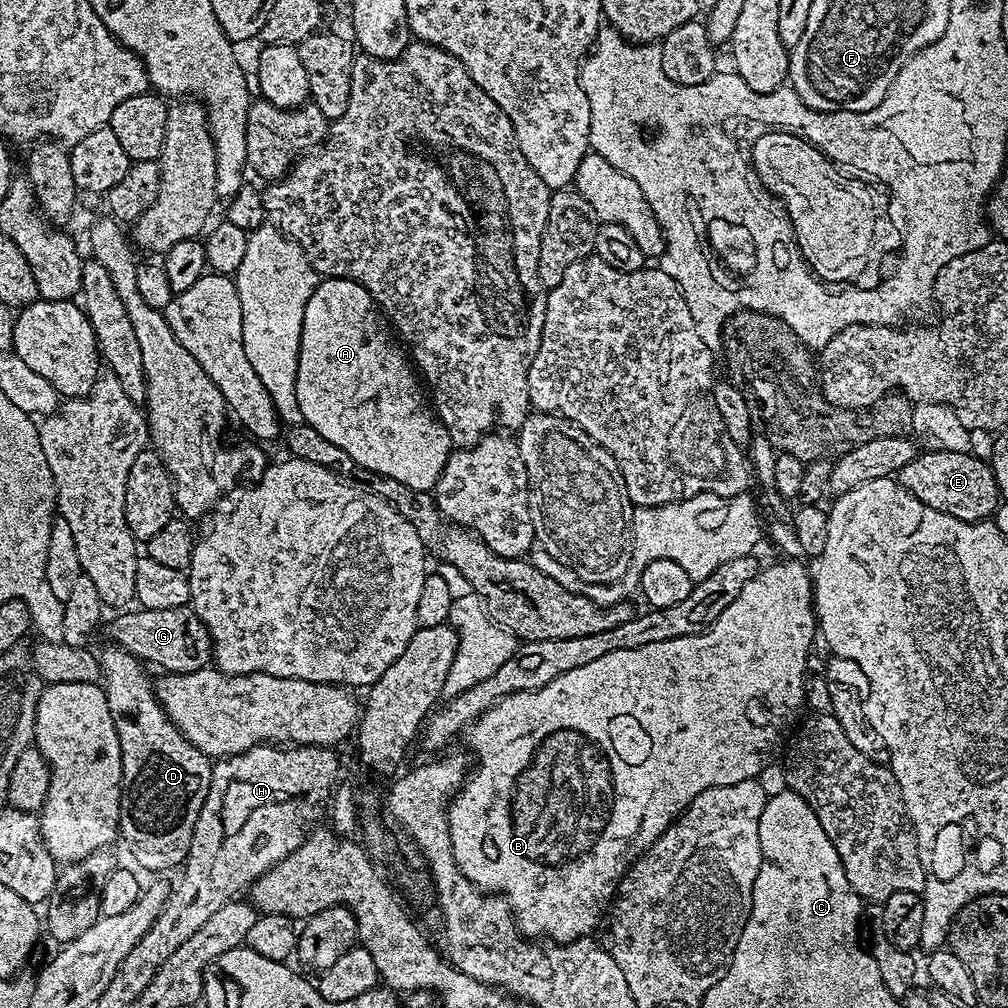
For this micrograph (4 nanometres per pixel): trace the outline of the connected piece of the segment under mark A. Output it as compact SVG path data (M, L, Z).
M324 278L317 283L314 294L310 294L310 302L306 302L306 314L302 318L302 338L300 339L300 357L298 358L298 374L296 375L296 393L298 394L298 406L304 415L304 423L309 424L326 442L334 446L340 446L350 454L350 458L356 463L356 466L366 470L377 472L386 478L397 479L398 482L405 483L415 491L424 491L431 493L435 489L438 478L446 466L450 453L454 445L452 439L448 437L448 431L444 429L444 423L436 415L421 381L418 379L417 369L413 361L406 355L405 349L392 341L394 337L393 329L386 319L385 313L381 311L371 294L362 286L358 286L352 280L333 280Z

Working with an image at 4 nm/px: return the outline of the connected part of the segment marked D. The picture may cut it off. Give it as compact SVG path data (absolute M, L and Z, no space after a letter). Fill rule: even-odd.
M108 646L104 653L99 653L100 670L102 673L102 687L108 696L110 706L110 718L114 718L114 730L118 730L118 746L122 754L122 774L120 775L120 830L119 835L124 836L124 844L128 847L128 852L132 855L131 863L137 869L145 868L148 872L158 872L154 874L168 874L171 868L179 869L188 858L188 848L192 844L194 834L194 822L198 822L198 814L202 810L202 802L206 802L206 794L210 790L212 781L213 761L205 756L202 750L198 750L189 742L185 736L174 726L174 722L164 713L164 707L160 705L156 698L153 681L148 681L145 665L136 656L131 656L126 650L115 646Z

